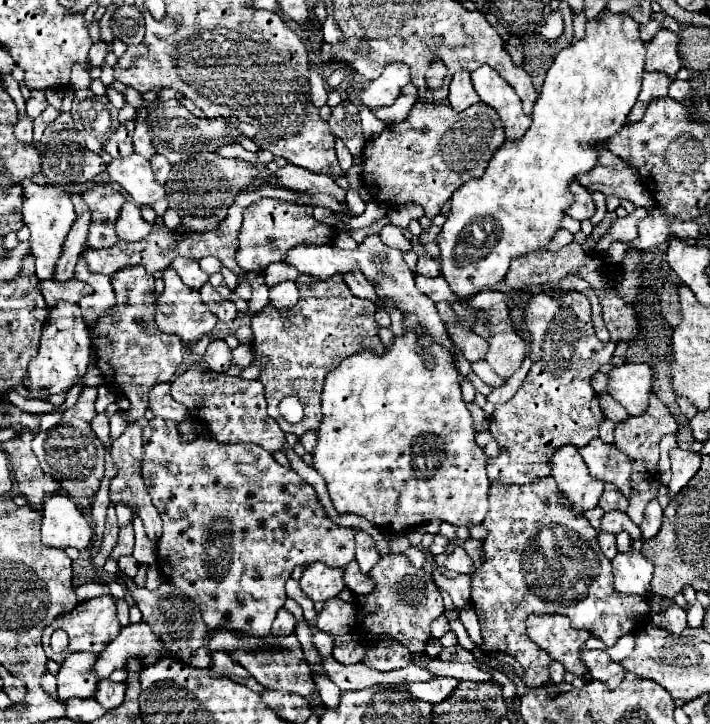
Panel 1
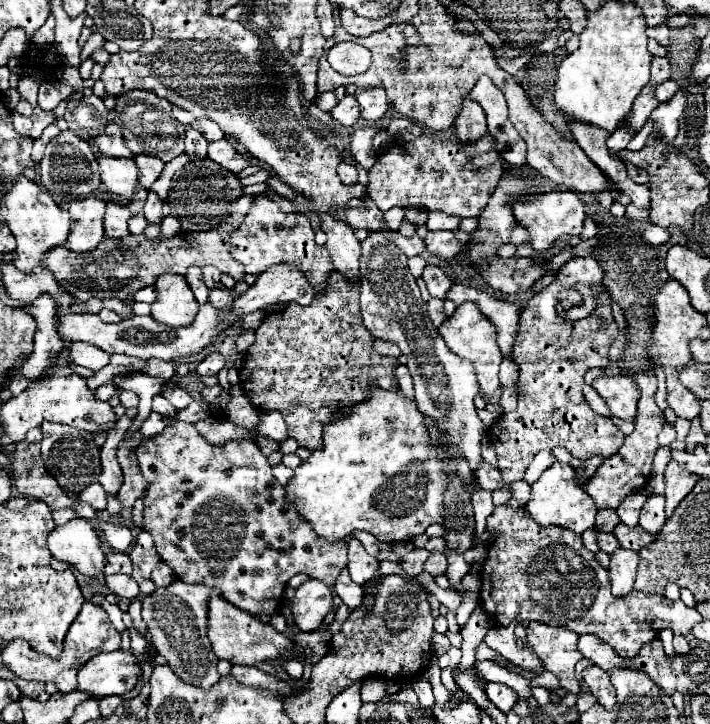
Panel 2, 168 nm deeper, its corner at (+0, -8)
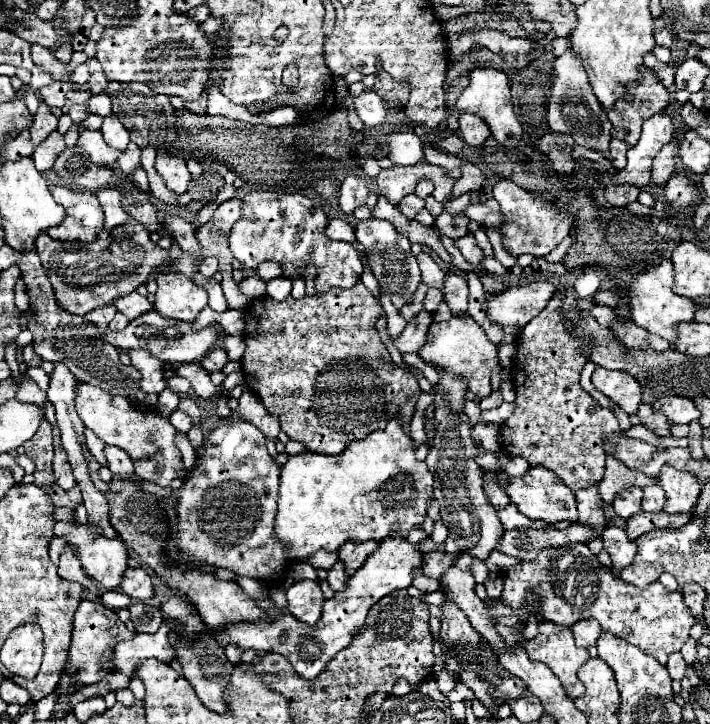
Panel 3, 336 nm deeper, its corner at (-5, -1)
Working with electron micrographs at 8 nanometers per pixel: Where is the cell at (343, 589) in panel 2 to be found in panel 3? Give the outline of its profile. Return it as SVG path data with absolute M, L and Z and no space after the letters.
M337 561L329 571L327 571L327 583L333 591L343 591L345 583L347 583L347 575L345 575L345 565L341 561Z

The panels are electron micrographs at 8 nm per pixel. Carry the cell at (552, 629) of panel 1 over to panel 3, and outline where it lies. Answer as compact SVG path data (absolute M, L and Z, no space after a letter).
M543 621L535 639L523 643L531 661L545 663L561 681L567 697L573 701L585 693L585 687L577 679L579 667L589 659L587 649L577 647L569 627Z

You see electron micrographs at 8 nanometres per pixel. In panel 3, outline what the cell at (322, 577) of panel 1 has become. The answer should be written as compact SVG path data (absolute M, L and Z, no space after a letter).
M299 581L287 589L287 611L307 625L315 625L321 617L323 593L317 581Z

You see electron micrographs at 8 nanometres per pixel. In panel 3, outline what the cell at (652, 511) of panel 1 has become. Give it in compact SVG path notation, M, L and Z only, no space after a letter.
M659 485L643 487L643 511L661 511L665 505L665 493Z

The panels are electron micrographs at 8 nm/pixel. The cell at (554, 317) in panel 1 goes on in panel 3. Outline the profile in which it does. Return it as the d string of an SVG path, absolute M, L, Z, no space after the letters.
M563 291L549 301L549 305L531 319L519 339L513 361L515 381L515 411L501 425L503 449L511 455L527 459L529 465L545 465L559 473L569 489L585 489L601 483L605 475L603 435L619 431L617 417L611 409L601 407L579 385L579 373L587 357L575 347L579 337L567 333L561 323Z

